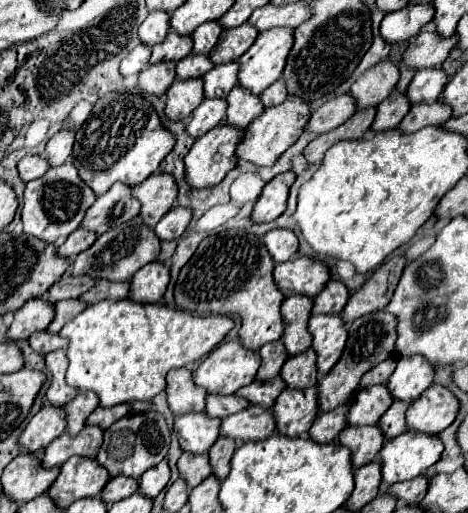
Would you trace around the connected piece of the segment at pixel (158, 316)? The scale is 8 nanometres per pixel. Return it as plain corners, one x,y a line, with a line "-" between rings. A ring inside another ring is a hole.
129,298
125,300
101,300
97,304
87,306
79,316
75,316
59,334
69,338
67,358
67,382
77,390
93,390
99,396
99,406
109,408
123,402
135,400
151,400
161,390
165,390
165,376
171,368
181,368
197,362
205,354
209,354
223,336
235,326
233,318
221,314
197,316
187,310
179,310
165,304
141,304

